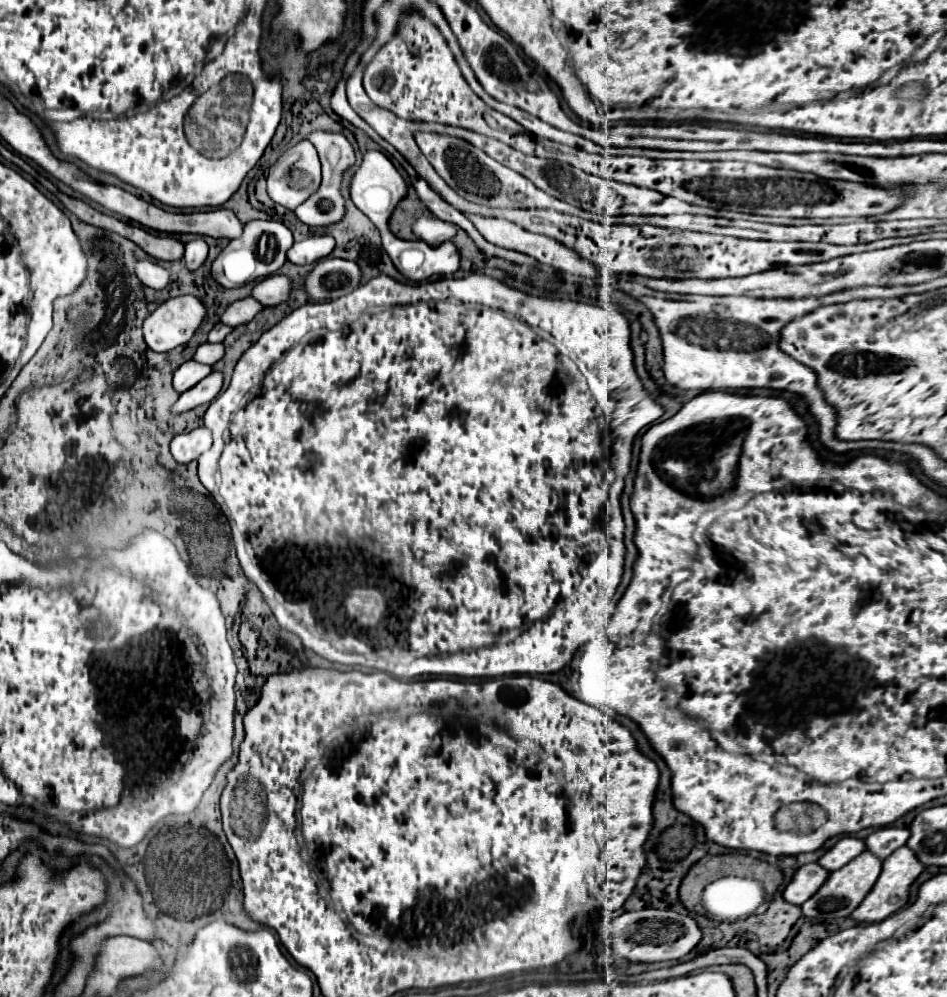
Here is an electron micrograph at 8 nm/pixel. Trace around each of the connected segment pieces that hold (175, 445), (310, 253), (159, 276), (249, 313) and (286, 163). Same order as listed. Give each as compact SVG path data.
M197 427L189 433L175 435L171 441L171 455L177 463L191 463L199 459L201 453L205 453L211 447L211 431L207 427Z
M329 235L307 237L299 243L293 243L293 247L287 251L287 259L295 265L309 265L327 257L333 251L333 247L335 247L335 241Z
M149 259L137 261L135 271L137 271L137 277L141 279L141 283L151 289L163 289L169 283L169 271L163 269L161 265L157 265L155 261L149 261Z
M251 297L239 299L239 301L231 303L225 309L225 313L221 315L221 323L229 325L229 327L237 327L237 325L241 325L245 321L251 321L261 309L263 309L263 305L257 303L257 301L253 301Z
M299 141L287 149L267 175L269 197L287 207L295 209L311 193L317 191L321 181L321 165L315 147L309 141Z

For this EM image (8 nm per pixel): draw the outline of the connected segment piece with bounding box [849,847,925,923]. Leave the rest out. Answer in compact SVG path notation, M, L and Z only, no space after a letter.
M899 847L893 855L889 855L883 861L883 871L881 871L877 883L873 885L871 893L867 893L867 897L861 901L861 905L849 917L853 921L857 921L857 923L877 923L877 921L883 921L885 917L889 917L891 913L895 913L897 909L901 909L905 905L907 895L909 895L909 887L919 877L919 873L923 869L925 867L917 861L915 853L909 847Z

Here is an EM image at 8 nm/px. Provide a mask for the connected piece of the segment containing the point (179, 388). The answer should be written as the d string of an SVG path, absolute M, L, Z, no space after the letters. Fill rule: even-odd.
M185 361L173 375L173 389L177 393L185 393L187 389L195 387L201 379L205 379L211 373L209 365L201 365L195 361Z

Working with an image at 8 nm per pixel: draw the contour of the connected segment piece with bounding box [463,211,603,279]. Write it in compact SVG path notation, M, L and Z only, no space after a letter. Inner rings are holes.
M463 213L475 227L477 231L493 245L497 247L503 247L503 249L513 249L513 251L519 251L519 253L525 253L533 259L537 259L539 263L543 265L549 265L557 271L565 271L565 273L571 273L571 275L579 275L579 277L589 277L589 279L599 279L603 277L601 275L601 269L597 265L593 265L593 261L589 259L583 259L579 253L575 253L573 249L569 249L567 245L561 245L559 241L551 239L551 237L545 237L545 235L539 235L539 233L531 233L503 217L483 217L483 215L475 215L475 213Z

